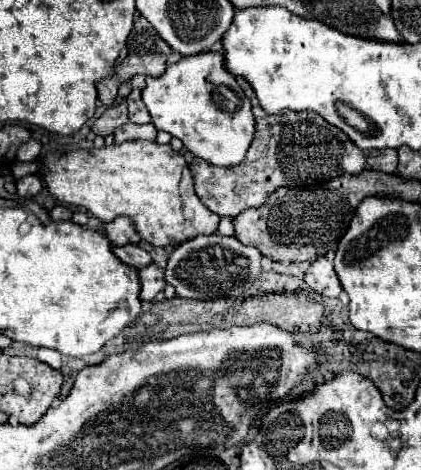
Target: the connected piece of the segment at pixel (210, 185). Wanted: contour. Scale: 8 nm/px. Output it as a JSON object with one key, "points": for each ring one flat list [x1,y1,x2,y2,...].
{"points":[[252,96,250,102,252,102,252,114,254,114,254,122,256,122,256,134,252,138,246,158,238,166,230,166,230,168,210,166,208,162,202,162,200,158,194,158,190,164,190,170,194,174,196,194,214,214,236,218,246,208,260,208,268,200,268,196,274,194,274,190,278,190,282,186,296,188,296,186,318,184,318,182,326,182,326,180,332,180,342,174,360,174,366,168,364,152,358,150,358,146,354,146,354,142,350,142,350,138,346,138,346,134,342,134,342,130,324,122,322,116,318,116,314,112,292,112,292,110,288,110,288,112,282,110,280,114,266,114,258,106,256,96]]}

